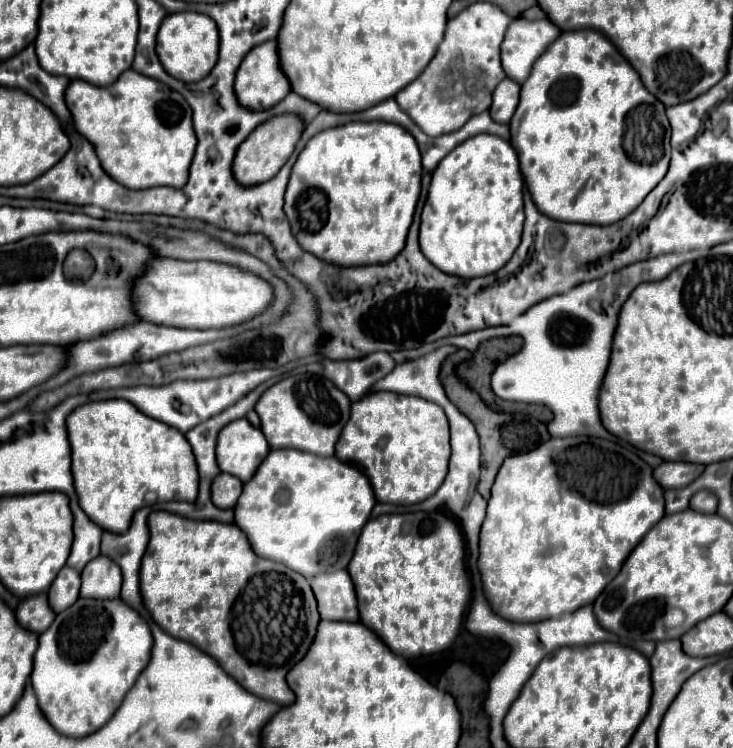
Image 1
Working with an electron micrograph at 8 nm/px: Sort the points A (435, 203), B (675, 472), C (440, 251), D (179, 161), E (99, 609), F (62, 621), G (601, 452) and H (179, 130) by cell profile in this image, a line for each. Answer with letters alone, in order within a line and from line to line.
A C
B
D H
E F
G

